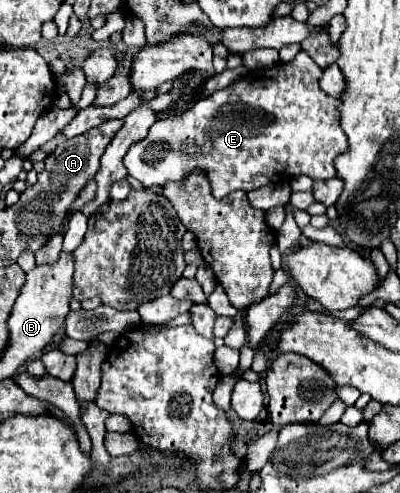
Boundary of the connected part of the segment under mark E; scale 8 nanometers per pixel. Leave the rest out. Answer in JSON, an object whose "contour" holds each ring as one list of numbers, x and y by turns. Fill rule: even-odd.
{"contour":[[299,52,291,62,253,70,227,88,201,98,179,118,155,122,149,128,147,138,135,142,125,154,125,168,147,188,161,186,167,180,181,180,193,168,203,168,207,170,213,184,213,196,219,200,235,190,249,192,259,186,271,184,273,180,283,182,299,174,305,174,313,180,335,178,337,170,333,162,347,150,349,142,339,122,341,100,327,96,319,88,321,76,323,70,305,52]]}

